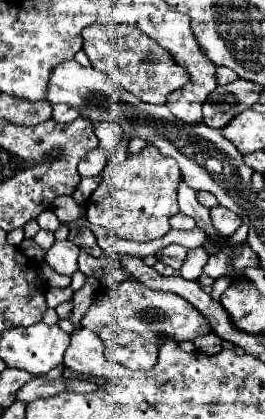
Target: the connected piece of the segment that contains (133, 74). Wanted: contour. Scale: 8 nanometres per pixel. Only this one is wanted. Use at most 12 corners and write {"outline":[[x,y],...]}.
{"outline":[[95,23],[83,51],[147,103],[189,81],[139,29]]}

